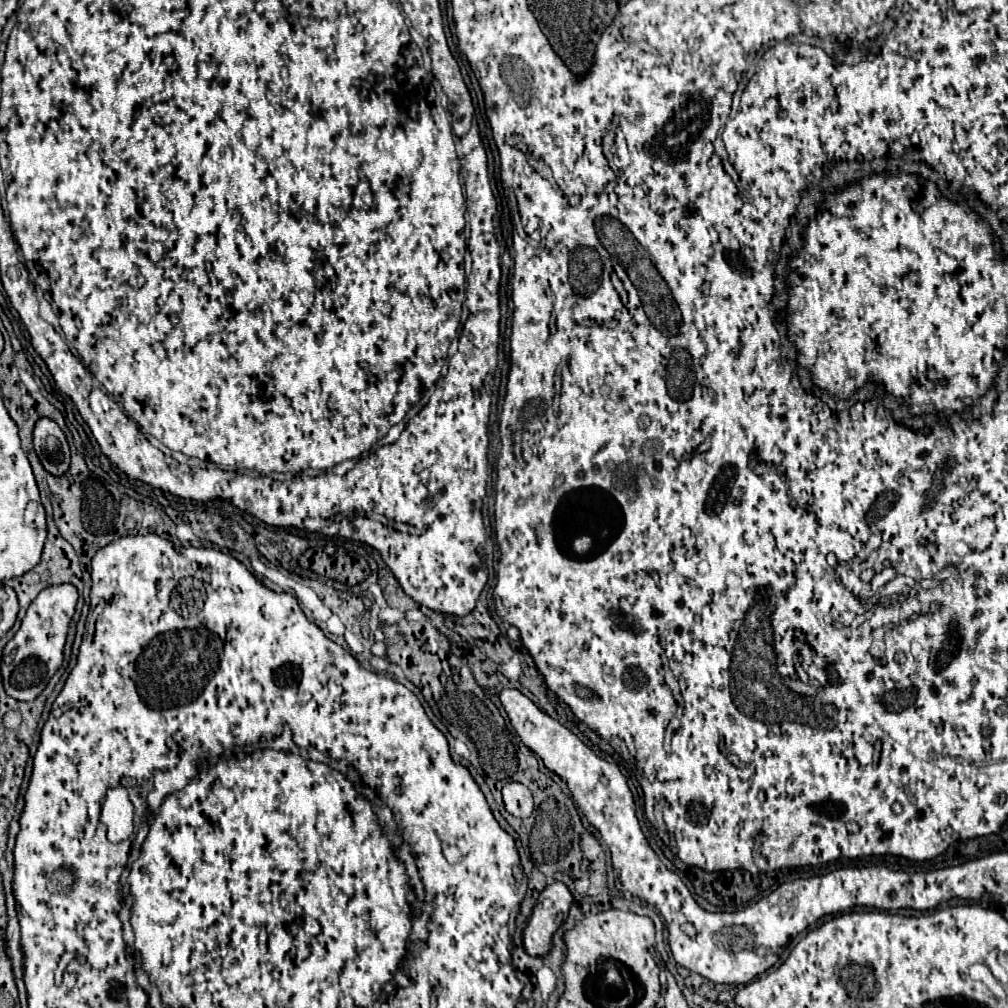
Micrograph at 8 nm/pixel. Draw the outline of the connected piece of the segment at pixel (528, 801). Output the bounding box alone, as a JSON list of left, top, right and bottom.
[502,782,534,818]

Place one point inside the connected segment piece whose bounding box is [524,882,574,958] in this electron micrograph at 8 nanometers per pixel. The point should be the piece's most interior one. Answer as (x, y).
(556, 899)

